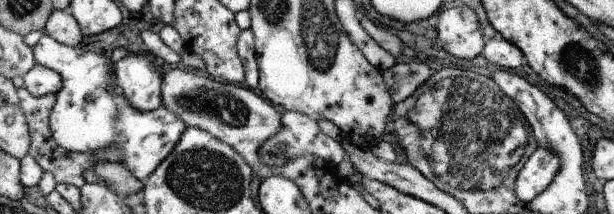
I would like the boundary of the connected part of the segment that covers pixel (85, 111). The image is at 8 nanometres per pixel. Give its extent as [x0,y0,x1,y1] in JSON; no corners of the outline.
[33,31,187,182]

